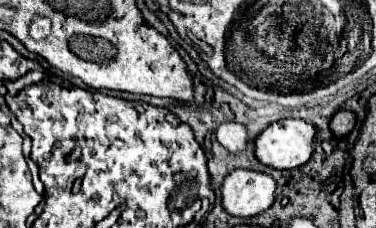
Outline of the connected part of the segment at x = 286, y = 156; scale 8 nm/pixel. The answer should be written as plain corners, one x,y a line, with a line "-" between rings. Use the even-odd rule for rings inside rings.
278,120
266,126
254,140
256,160
278,170
302,166
312,156
316,128
304,120

